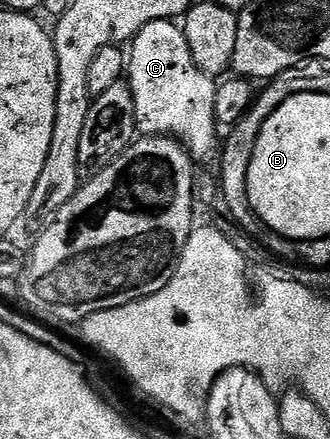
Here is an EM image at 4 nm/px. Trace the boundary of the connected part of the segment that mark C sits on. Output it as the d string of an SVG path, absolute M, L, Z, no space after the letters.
M160 19L143 25L141 32L131 40L131 46L127 51L127 82L135 101L137 129L142 136L168 135L183 144L186 151L197 161L207 158L213 150L218 150L219 124L215 113L218 84L214 76L203 73L195 65L184 30L176 22Z

